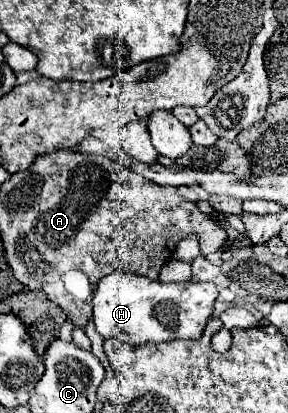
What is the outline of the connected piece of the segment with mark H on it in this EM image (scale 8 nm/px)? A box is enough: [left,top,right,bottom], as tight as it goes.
[93,271,217,345]

